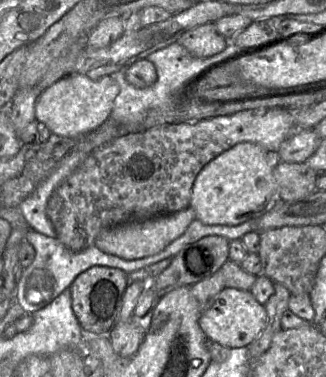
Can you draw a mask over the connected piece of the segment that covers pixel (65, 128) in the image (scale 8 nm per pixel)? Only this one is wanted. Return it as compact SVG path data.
M71 74L41 93L35 105L36 119L43 123L54 137L79 140L107 122L118 93L119 85L111 76L92 79L84 74Z

